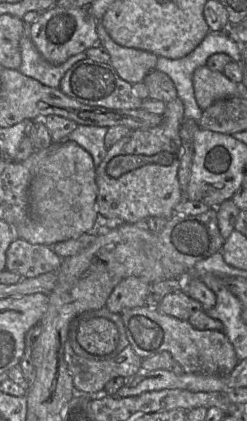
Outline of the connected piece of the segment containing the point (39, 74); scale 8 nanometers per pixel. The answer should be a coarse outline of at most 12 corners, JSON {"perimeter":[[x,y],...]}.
{"perimeter":[[26,34],[20,42],[21,64],[17,69],[43,85],[58,88],[85,53],[53,65],[36,49]]}

